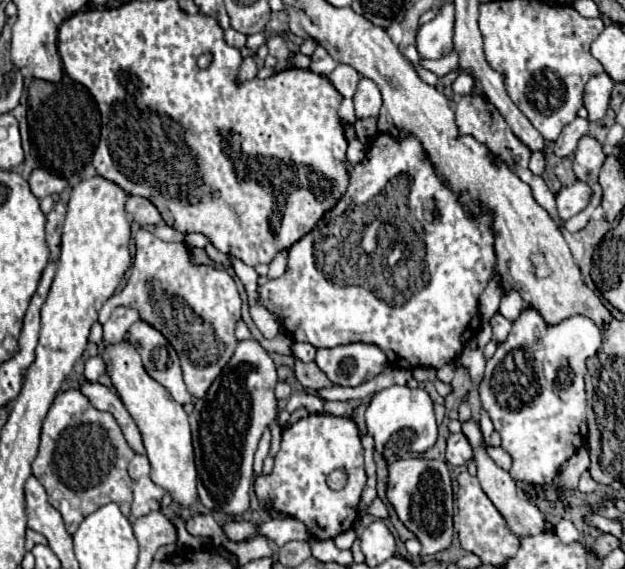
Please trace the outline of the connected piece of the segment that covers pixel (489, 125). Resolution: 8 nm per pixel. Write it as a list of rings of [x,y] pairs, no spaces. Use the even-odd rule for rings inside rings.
[[[463,95],[461,97],[461,101],[457,103],[457,107],[455,107],[455,121],[457,121],[457,127],[459,127],[459,133],[467,133],[467,135],[473,135],[477,141],[481,141],[481,143],[485,143],[487,147],[489,147],[489,151],[497,157],[497,159],[501,159],[503,163],[507,163],[507,167],[521,179],[521,181],[525,181],[529,187],[531,187],[531,191],[533,191],[533,197],[535,197],[535,201],[543,207],[543,209],[547,209],[549,213],[551,213],[551,217],[557,221],[557,223],[561,223],[559,221],[559,217],[557,217],[557,207],[555,207],[555,197],[553,197],[553,193],[549,191],[549,187],[545,185],[545,181],[543,181],[543,177],[537,177],[537,175],[533,175],[531,171],[529,171],[529,157],[531,157],[531,149],[523,143],[523,141],[519,141],[515,135],[513,135],[513,131],[509,129],[509,125],[505,123],[505,119],[501,117],[501,113],[495,109],[495,105],[491,105],[483,95]]]

